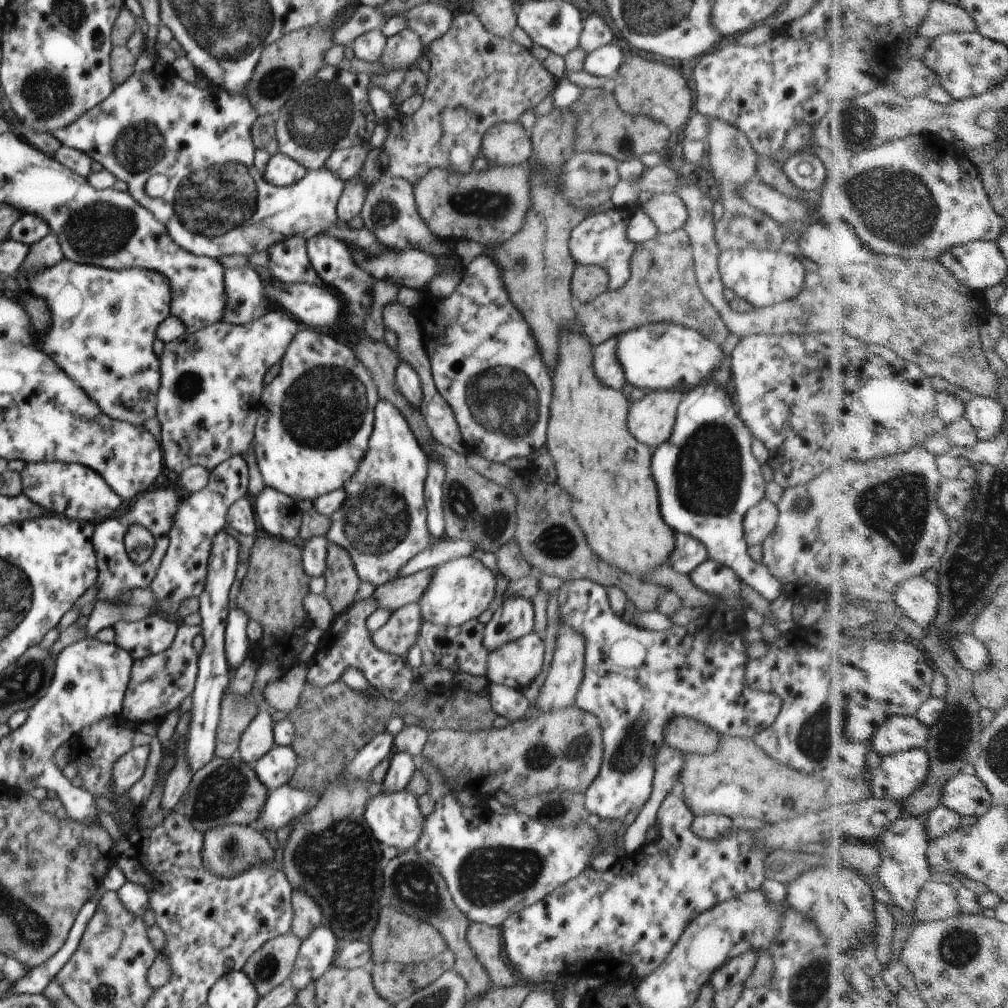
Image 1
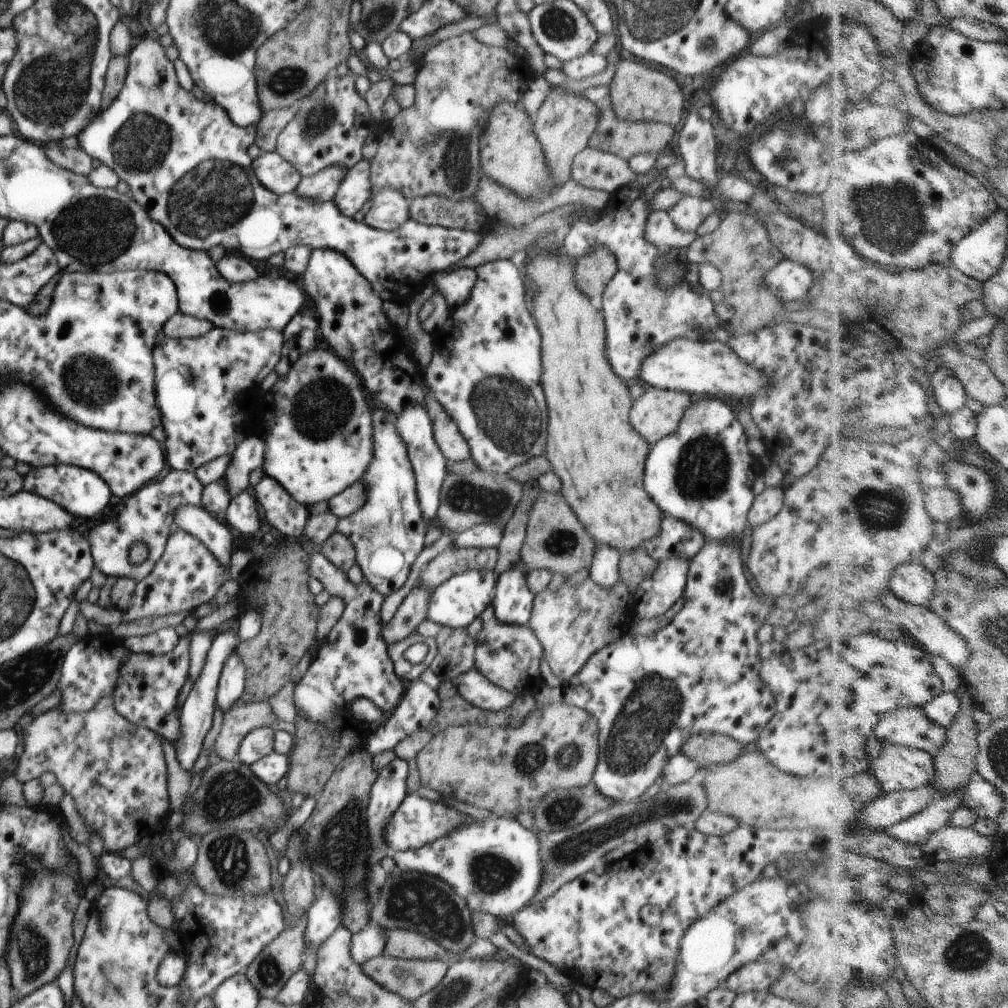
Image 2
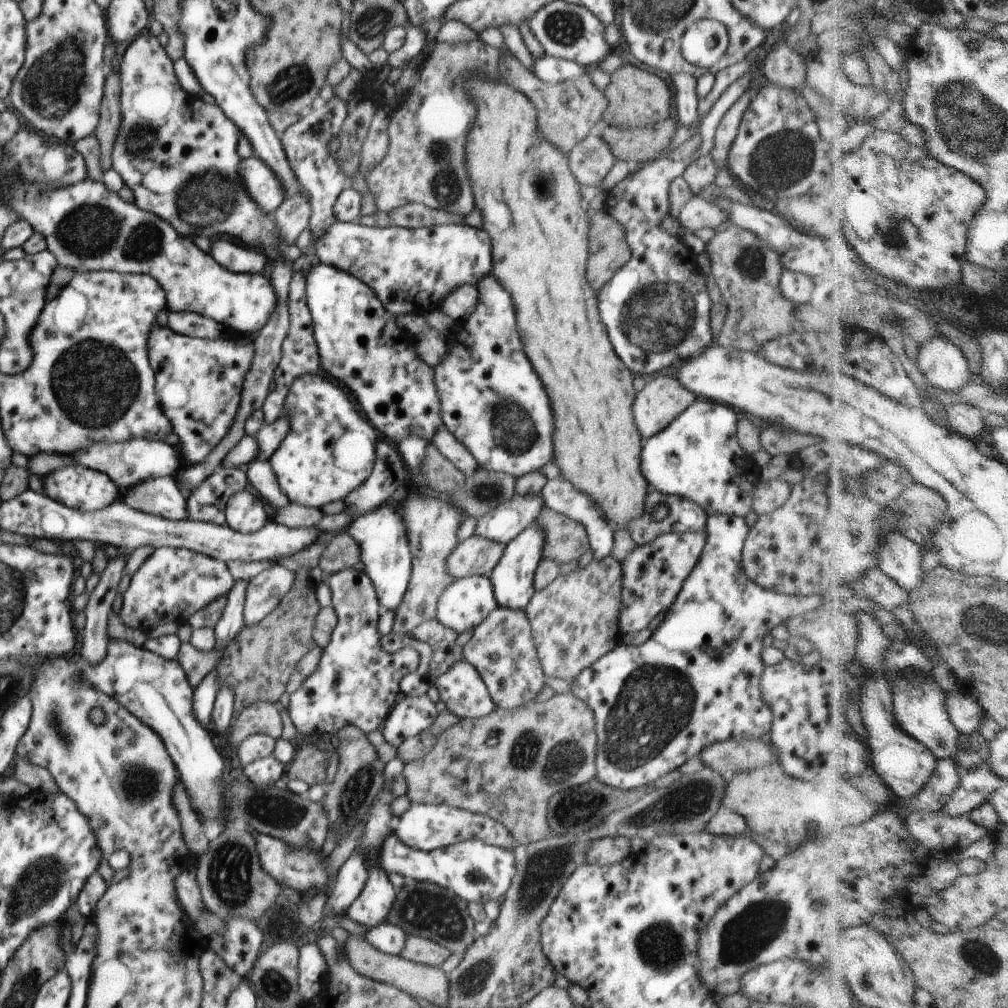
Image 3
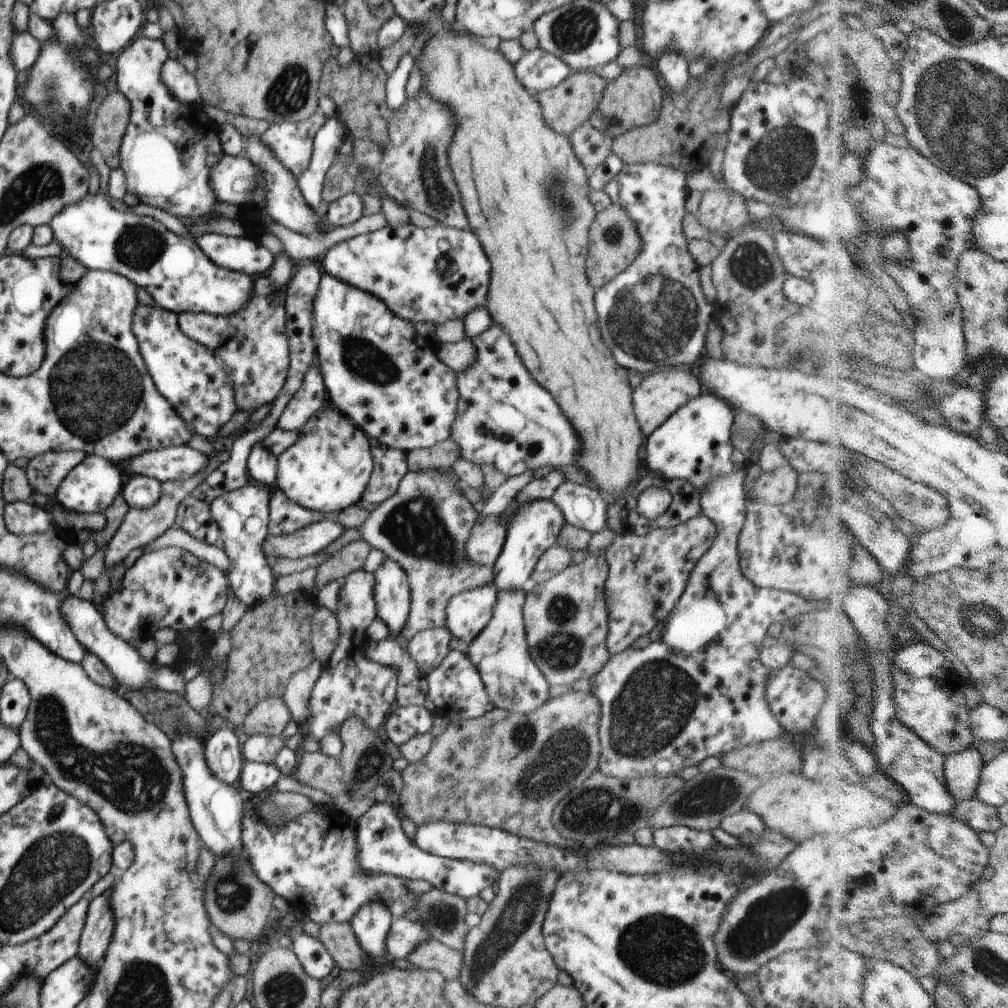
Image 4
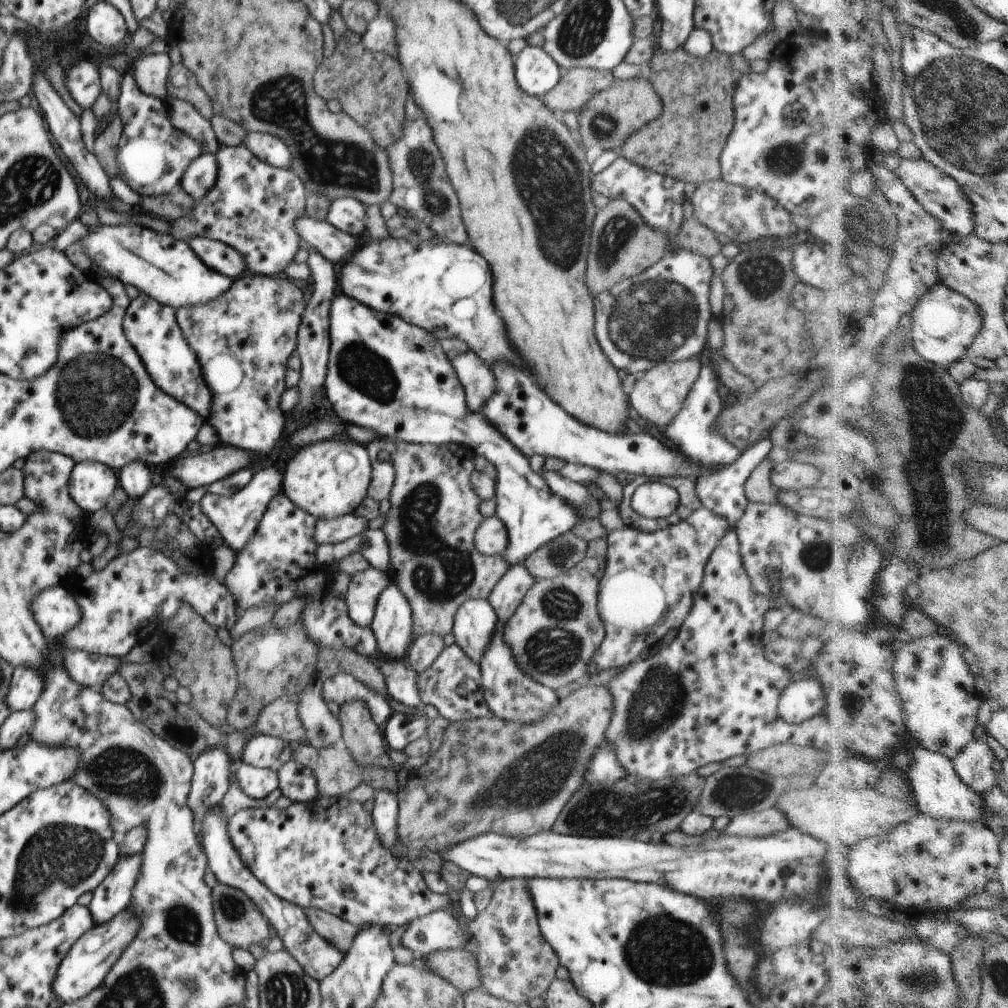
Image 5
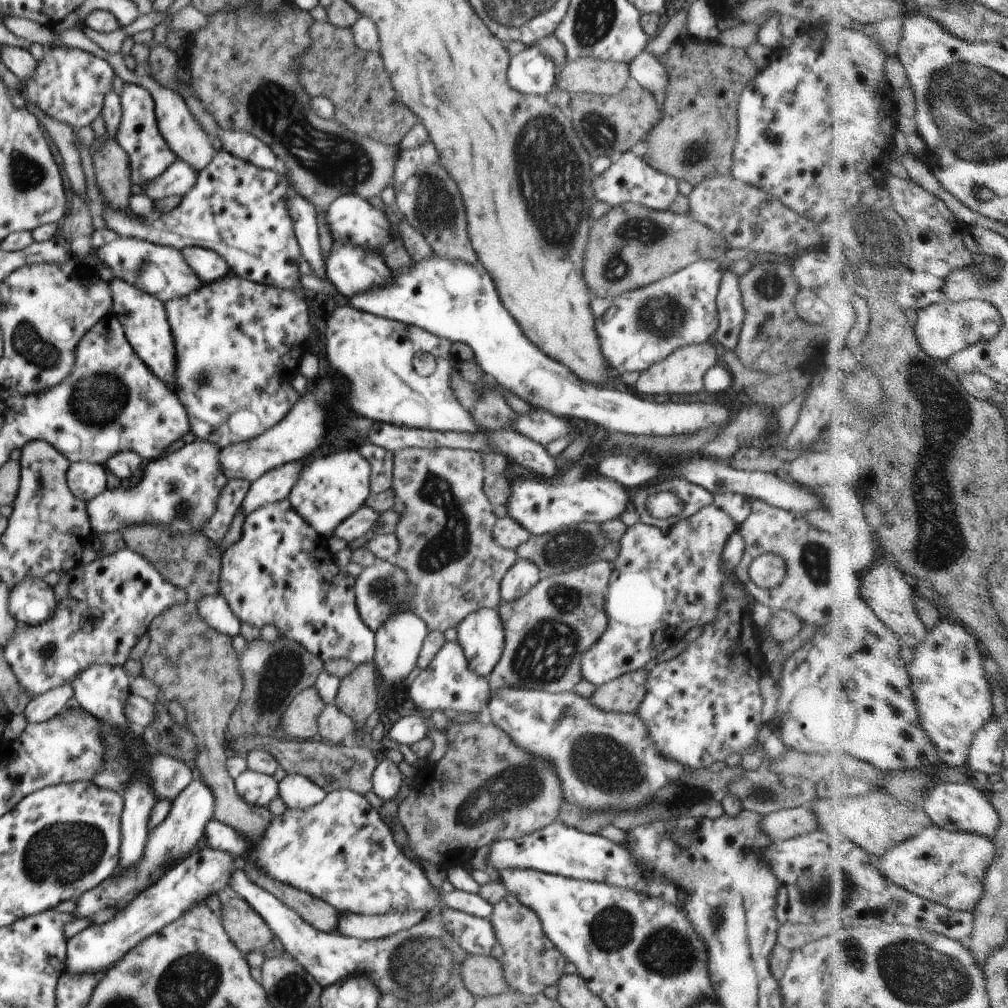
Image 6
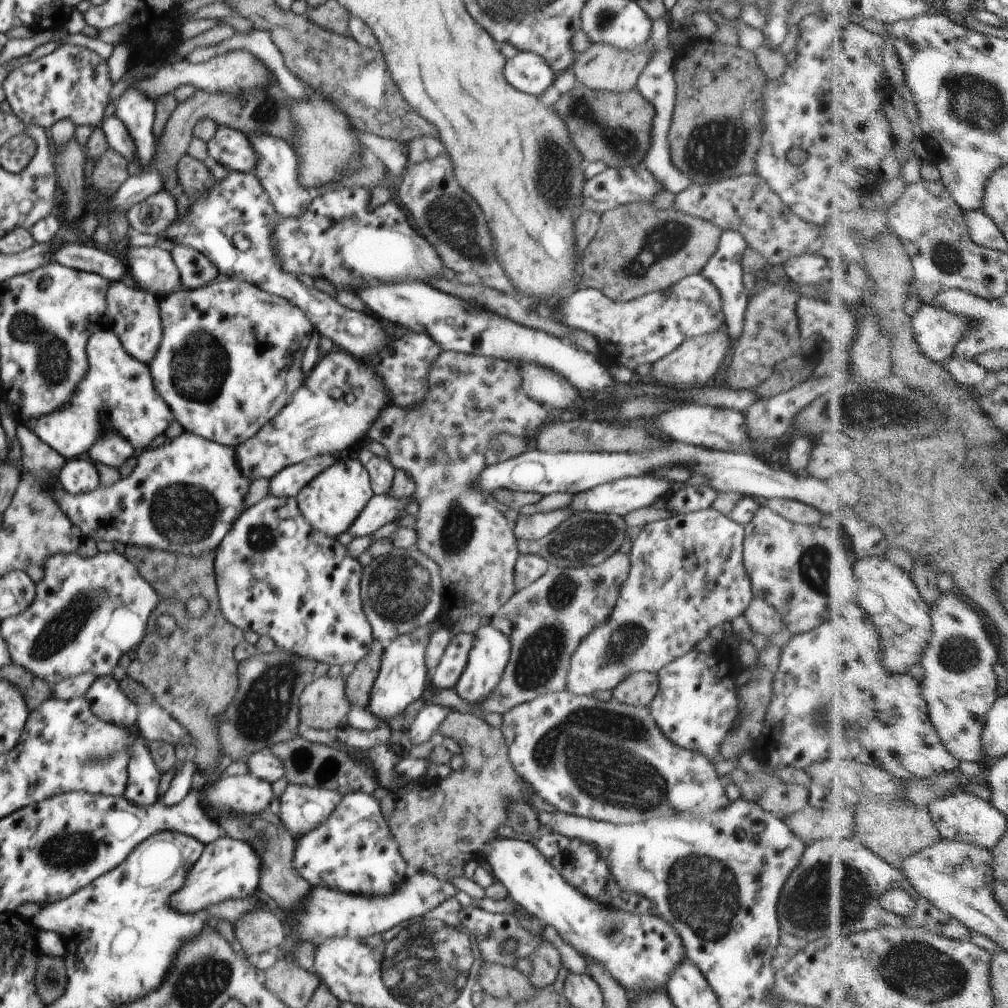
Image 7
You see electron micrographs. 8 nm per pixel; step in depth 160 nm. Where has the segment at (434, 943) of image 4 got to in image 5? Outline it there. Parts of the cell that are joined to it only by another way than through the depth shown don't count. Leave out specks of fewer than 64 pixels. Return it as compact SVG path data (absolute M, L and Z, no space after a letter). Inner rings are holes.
M466 949L432 952L424 956L424 962L434 974L445 978L463 994L481 986L476 956Z

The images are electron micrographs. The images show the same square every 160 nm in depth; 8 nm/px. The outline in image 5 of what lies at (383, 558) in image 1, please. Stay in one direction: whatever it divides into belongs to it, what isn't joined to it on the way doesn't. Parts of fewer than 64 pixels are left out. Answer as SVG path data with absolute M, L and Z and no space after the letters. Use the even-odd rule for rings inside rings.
M393 578L380 593L371 629L381 657L405 660L413 643L413 612Z

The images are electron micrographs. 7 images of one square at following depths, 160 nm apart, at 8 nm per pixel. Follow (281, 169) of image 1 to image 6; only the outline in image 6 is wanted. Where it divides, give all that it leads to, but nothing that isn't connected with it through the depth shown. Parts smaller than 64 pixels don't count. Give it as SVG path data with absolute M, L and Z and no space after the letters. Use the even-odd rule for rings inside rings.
M178 159L172 166L166 168L160 178L152 180L146 188L142 188L141 192L152 201L173 195L183 197L194 188L194 184L198 182L198 175L199 171L194 170L194 166Z

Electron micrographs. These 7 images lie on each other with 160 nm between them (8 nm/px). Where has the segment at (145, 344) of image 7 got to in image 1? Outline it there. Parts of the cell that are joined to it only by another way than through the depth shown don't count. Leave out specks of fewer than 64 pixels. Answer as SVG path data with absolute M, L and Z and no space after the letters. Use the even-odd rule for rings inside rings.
M272 310L268 311L264 316L243 325L233 325L227 323L226 321L220 321L214 323L213 325L198 329L193 333L186 332L176 340L164 343L163 352L161 357L159 357L159 371L161 379L158 394L155 399L156 418L158 418L161 428L159 443L164 451L164 467L167 467L170 471L177 474L194 465L203 466L211 471L215 466L218 466L221 462L228 460L231 456L242 455L245 458L245 456L248 455L246 450L248 450L250 442L253 441L255 435L255 424L258 421L258 417L260 417L258 402L261 399L261 392L265 386L264 375L273 364L281 362L288 345L292 342L294 335L299 331L300 327L301 324L290 316L290 314L286 314L286 312L280 310Z

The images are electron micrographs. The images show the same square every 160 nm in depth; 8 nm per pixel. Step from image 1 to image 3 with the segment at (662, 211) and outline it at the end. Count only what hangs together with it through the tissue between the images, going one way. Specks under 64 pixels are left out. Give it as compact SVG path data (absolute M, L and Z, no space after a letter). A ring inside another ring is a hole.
M693 196L682 208L676 219L691 233L701 228L718 230L728 224L728 213L718 203Z

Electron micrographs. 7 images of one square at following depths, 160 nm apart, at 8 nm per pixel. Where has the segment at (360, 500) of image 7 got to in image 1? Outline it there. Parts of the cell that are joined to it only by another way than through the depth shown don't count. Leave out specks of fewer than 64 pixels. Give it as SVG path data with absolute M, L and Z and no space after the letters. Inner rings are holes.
M300 327L299 331L294 335L292 342L288 345L285 355L282 357L279 374L263 388L261 399L258 402L260 418L258 418L255 424L253 445L255 459L263 476L264 486L275 488L295 500L311 501L315 501L319 496L343 488L350 480L350 477L356 472L358 464L362 462L362 458L366 454L369 438L373 431L375 419L374 407L378 401L377 388L370 376L369 370L357 359L357 355L346 341L343 341L343 339L336 340L332 336L326 336L326 334L318 334L316 330L310 332L308 327Z

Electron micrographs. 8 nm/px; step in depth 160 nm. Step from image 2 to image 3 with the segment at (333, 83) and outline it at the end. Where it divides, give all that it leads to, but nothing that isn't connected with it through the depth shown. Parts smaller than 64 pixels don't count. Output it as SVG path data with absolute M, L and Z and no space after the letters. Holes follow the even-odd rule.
M338 96L326 102L318 102L305 112L298 122L290 125L280 138L295 178L300 181L302 189L308 191L309 194L312 254L315 254L317 239L325 235L327 229L336 222L337 218L333 211L334 203L338 195L349 185L345 174L339 169L335 156L329 152L329 142L334 137L338 137L341 128L346 124L349 104Z

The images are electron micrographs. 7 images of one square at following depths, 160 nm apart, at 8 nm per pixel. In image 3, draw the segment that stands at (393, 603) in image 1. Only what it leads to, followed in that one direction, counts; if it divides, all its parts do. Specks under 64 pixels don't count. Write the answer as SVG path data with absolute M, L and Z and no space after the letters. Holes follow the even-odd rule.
M474 534L449 554L448 572L455 579L474 575L488 577L502 558L504 549L505 544Z

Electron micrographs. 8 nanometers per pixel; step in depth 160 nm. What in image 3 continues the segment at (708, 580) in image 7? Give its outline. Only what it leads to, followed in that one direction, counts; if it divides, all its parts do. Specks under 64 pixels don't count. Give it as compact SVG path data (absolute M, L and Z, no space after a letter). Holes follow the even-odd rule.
M706 530L682 534L667 532L652 539L648 544L637 545L621 560L623 585L619 631L622 637L647 628L660 612L666 612L672 606L682 583L698 562L706 541Z

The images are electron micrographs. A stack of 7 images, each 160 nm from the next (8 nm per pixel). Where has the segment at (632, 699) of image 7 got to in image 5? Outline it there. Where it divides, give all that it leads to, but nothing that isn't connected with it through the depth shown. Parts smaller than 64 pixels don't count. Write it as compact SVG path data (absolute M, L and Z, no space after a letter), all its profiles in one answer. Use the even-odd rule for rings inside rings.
M583 683L578 690L571 693L568 697L560 699L559 703L536 723L519 725L509 720L504 721L494 715L479 719L451 722L445 729L443 742L438 752L433 756L428 755L426 764L422 768L412 772L407 785L398 790L396 794L397 803L399 804L397 838L402 845L409 847L414 853L419 854L420 852L426 852L426 849L428 849L430 852L438 852L440 854L440 850L450 849L451 844L462 842L462 840L478 836L478 834L501 833L502 836L526 837L529 834L551 829L560 811L566 806L568 800L570 800L570 797L584 784L583 776L586 765L589 763L594 751L597 751L597 748L604 742L605 730L610 724L613 712L614 699L607 686L587 685Z

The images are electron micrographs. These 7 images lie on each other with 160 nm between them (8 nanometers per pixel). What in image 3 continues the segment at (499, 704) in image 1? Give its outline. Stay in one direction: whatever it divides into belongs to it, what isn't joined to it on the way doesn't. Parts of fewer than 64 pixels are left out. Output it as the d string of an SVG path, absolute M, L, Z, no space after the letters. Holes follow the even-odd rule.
M464 658L436 677L434 684L439 700L462 720L488 716L496 708L483 678Z

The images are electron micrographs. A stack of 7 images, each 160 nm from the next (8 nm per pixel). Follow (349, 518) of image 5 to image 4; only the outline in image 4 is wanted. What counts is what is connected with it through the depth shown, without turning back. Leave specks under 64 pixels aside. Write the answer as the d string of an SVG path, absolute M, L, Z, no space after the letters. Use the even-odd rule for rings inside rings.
M322 519L289 535L268 535L263 542L266 558L299 559L312 556L338 540L345 528L337 521Z

